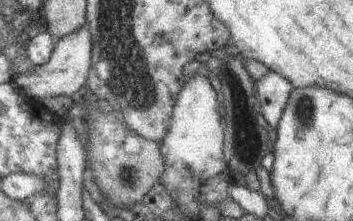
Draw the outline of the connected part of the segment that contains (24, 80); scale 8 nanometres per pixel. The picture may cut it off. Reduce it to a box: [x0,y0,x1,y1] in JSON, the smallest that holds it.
[16,27,93,102]

